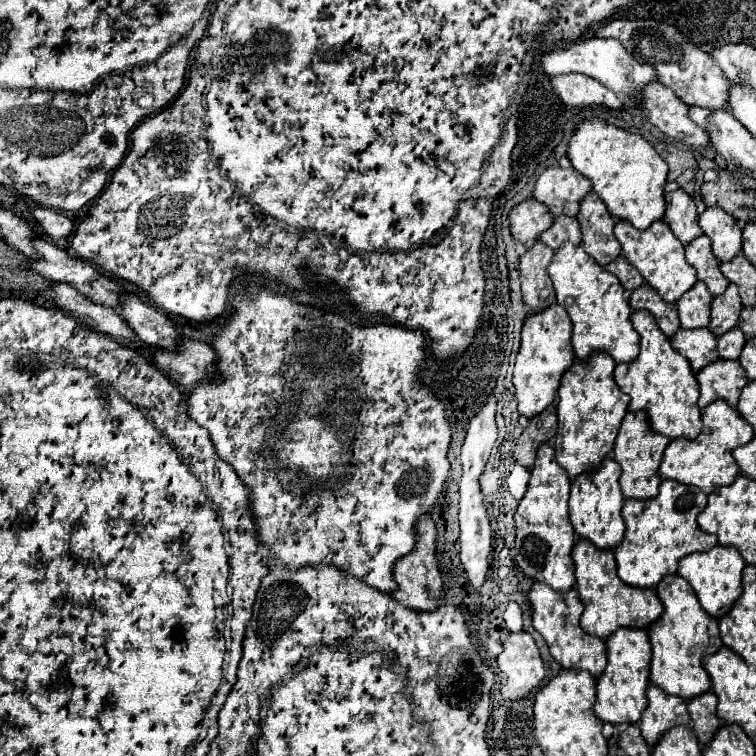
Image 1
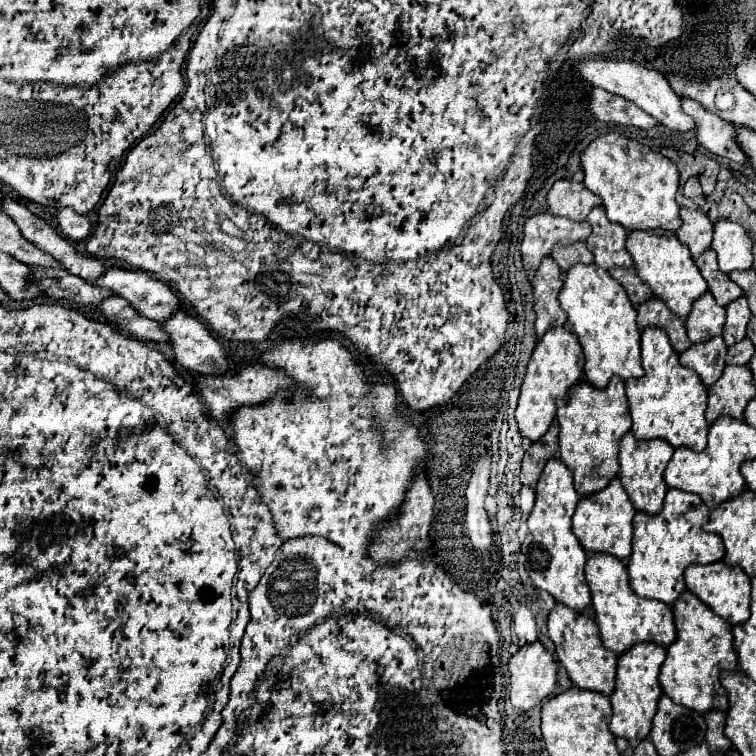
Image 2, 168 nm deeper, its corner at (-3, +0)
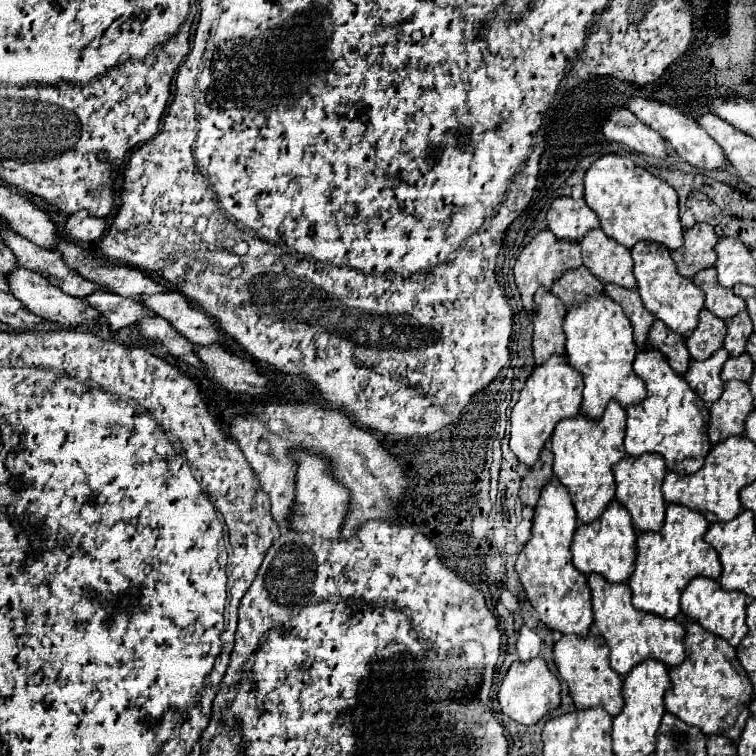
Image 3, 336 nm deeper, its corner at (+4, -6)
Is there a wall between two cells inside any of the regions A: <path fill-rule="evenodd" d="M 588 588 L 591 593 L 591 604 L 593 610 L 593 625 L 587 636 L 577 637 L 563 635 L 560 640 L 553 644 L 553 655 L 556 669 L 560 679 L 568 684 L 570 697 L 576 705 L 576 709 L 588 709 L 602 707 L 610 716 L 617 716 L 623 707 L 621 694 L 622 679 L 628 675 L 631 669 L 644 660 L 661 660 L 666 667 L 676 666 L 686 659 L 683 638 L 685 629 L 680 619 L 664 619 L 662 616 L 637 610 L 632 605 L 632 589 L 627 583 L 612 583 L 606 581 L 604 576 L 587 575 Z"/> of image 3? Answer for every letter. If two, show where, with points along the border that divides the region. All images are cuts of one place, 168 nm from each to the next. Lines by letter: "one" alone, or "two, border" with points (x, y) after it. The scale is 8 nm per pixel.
A: two, border (592, 625), (609, 649), (609, 665), (622, 677)

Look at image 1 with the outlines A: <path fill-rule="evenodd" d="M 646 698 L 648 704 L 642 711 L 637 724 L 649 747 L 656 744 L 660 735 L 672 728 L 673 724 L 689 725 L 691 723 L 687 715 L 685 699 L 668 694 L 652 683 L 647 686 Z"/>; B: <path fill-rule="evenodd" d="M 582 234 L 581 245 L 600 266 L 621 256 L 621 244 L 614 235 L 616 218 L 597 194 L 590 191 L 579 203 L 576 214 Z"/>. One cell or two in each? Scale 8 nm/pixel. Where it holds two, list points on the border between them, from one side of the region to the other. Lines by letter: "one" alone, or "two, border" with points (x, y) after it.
A: one
B: one

